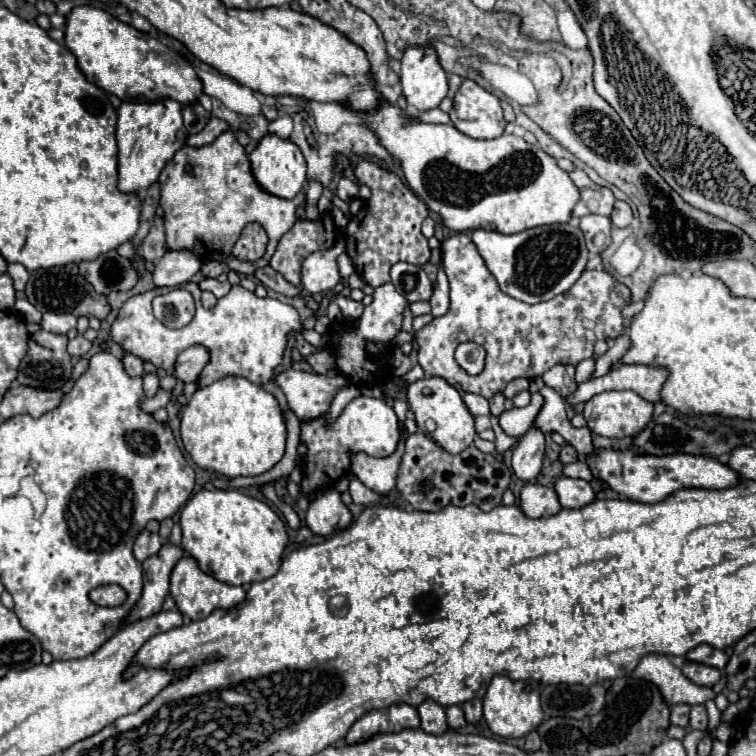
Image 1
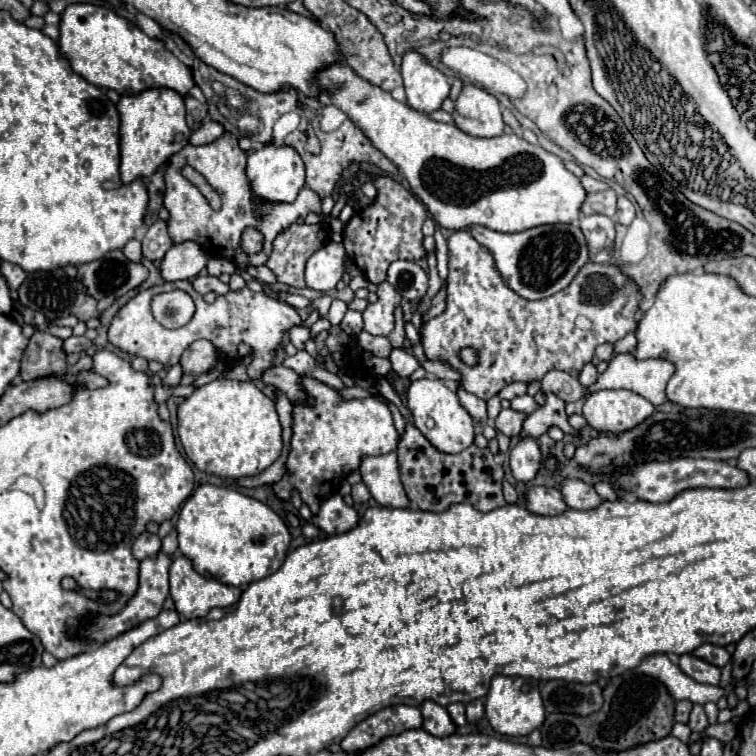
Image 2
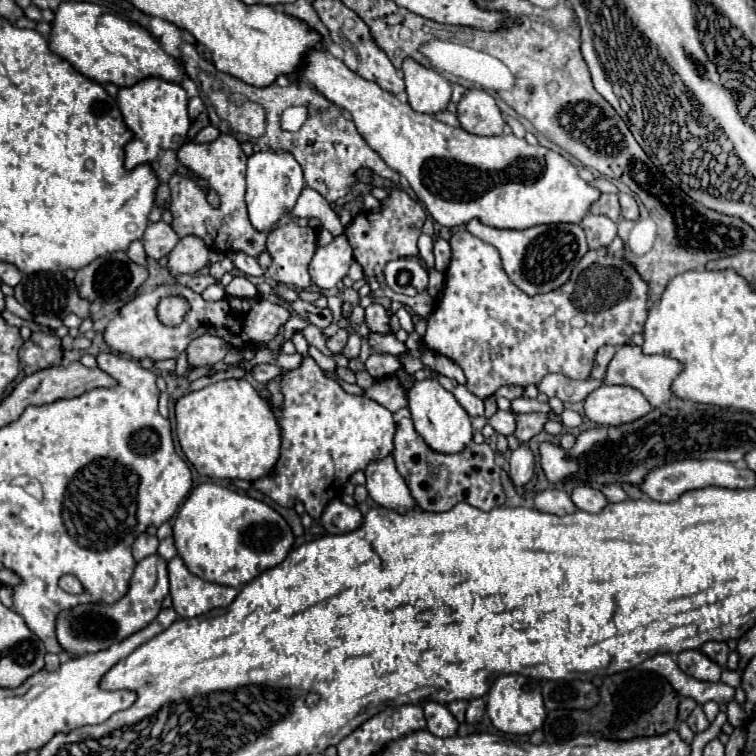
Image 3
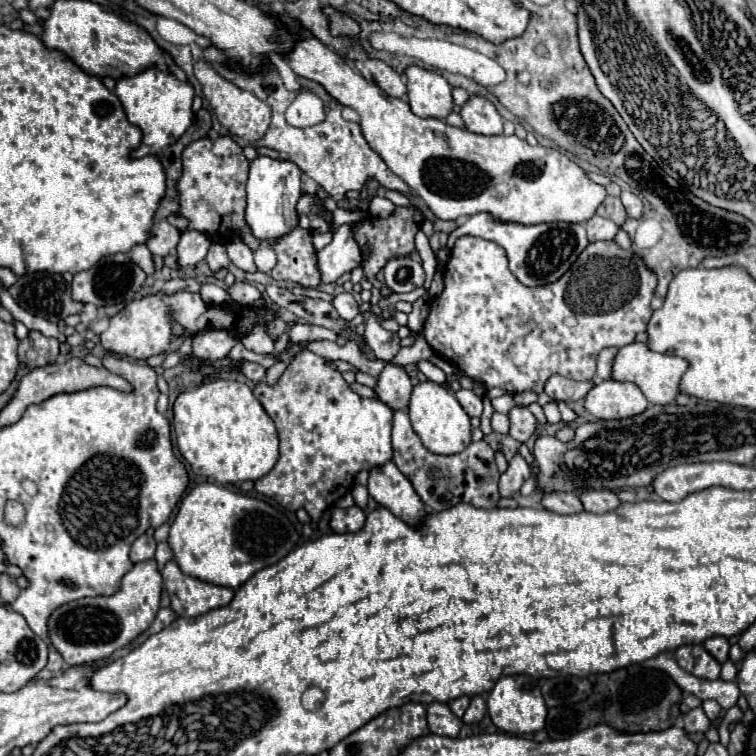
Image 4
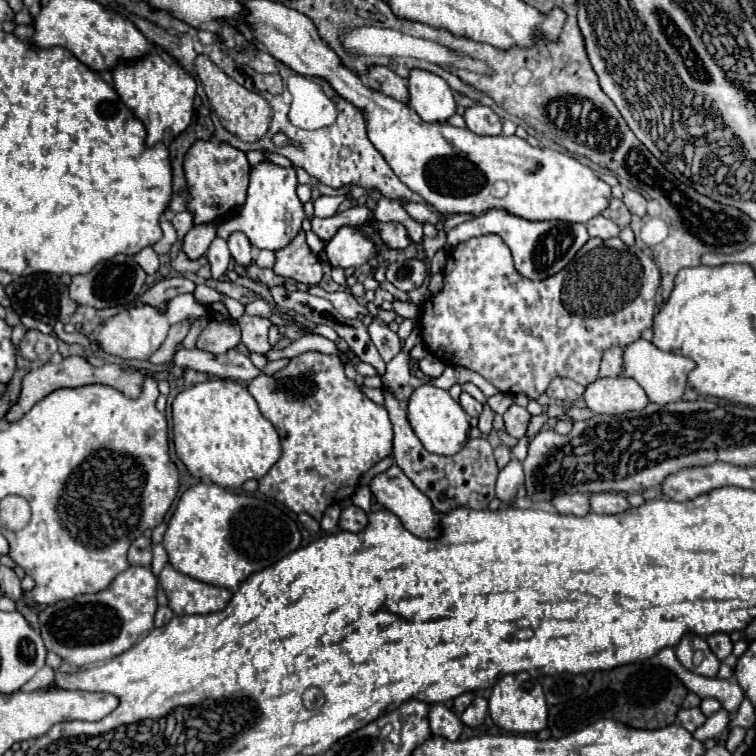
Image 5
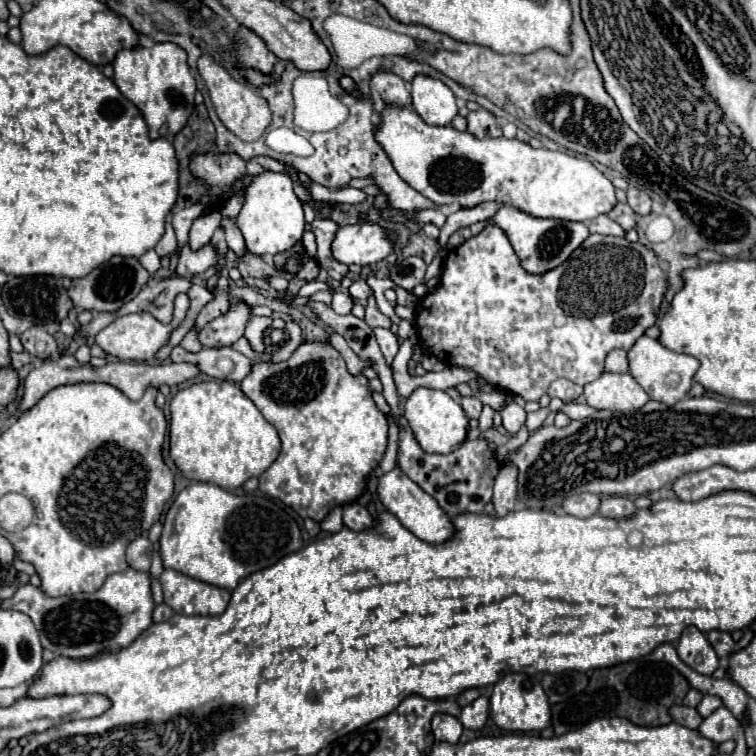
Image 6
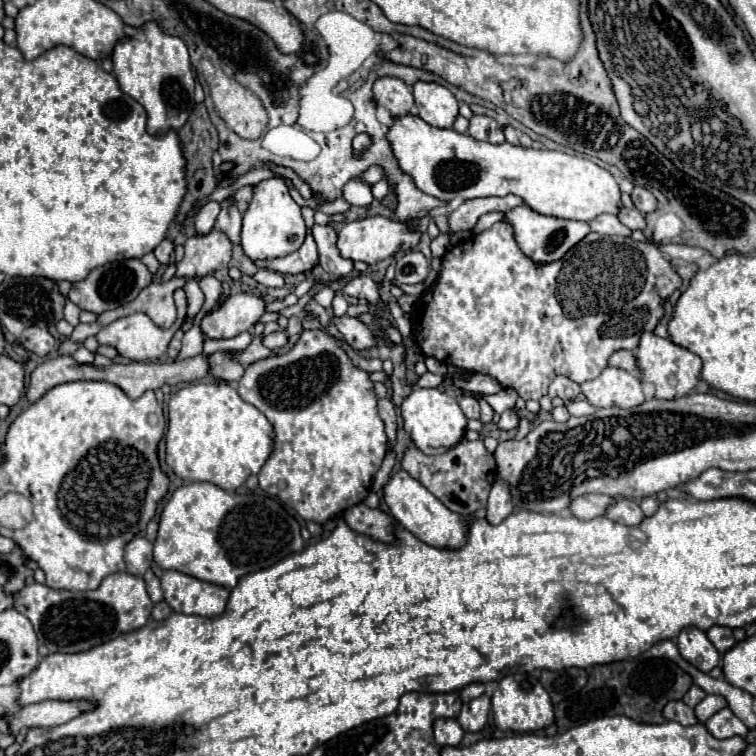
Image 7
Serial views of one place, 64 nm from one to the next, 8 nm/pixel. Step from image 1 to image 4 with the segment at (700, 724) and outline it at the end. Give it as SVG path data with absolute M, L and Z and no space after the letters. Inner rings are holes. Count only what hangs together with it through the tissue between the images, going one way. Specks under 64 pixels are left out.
M694 708L682 716L682 724L686 732L706 732L710 728L710 720L706 718L702 708Z

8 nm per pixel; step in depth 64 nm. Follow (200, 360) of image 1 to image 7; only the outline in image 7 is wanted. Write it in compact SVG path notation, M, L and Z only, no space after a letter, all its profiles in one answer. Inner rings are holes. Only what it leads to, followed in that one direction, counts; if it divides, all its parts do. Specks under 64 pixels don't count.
M248 292L226 296L216 310L206 314L200 322L206 338L234 338L252 326L266 312L266 302Z

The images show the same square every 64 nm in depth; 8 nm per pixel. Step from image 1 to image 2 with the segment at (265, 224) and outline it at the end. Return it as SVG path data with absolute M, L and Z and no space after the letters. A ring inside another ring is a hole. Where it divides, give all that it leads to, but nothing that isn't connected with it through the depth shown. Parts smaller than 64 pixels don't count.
M224 132L218 140L214 140L212 144L206 144L206 146L186 144L180 152L176 152L170 158L170 166L166 168L166 174L164 174L164 180L166 180L164 206L170 212L168 232L170 232L170 236L176 244L184 242L184 240L196 240L212 256L224 256L228 246L232 246L232 250L236 252L234 258L232 258L236 268L242 270L246 264L260 266L260 264L266 264L266 260L272 252L272 240L278 236L278 232L288 228L298 218L304 218L308 212L316 212L320 216L320 220L328 228L334 242L342 240L344 224L330 214L328 216L322 214L322 200L308 186L300 190L296 202L292 202L292 204L268 204L268 202L260 204L260 202L254 202L252 192L250 192L250 184L248 184L248 178L246 178L246 158L248 158L248 154L244 150L240 150L238 138L230 132ZM186 164L190 164L192 168L198 168L198 172L208 180L208 184L220 194L222 210L218 210L218 212L212 210L208 200L200 194L200 190L180 174L180 168L186 166ZM246 228L256 228L264 236L264 244L262 244L262 250L258 254L246 254L244 250L240 250L240 236Z

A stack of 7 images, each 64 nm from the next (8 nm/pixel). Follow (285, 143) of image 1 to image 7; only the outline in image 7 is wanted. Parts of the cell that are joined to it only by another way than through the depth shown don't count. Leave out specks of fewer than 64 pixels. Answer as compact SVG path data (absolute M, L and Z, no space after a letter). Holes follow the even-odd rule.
M270 178L254 186L254 196L248 212L242 220L240 244L250 260L282 258L302 246L306 238L306 224L300 214L300 206L290 198L286 184L280 178Z

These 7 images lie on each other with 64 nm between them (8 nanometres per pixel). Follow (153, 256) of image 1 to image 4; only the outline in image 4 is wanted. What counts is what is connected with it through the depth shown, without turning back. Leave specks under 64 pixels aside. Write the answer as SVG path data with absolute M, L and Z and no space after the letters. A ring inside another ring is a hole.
M158 220L152 226L152 234L154 236L148 240L146 246L150 248L150 252L154 256L166 256L166 254L170 254L176 248L178 240L180 240L180 232L172 224L168 224L166 220Z

